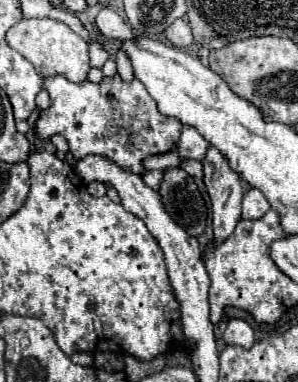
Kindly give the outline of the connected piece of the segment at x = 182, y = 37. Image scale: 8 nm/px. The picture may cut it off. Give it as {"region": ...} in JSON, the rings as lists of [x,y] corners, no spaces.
{"region":[[[183,19],[173,21],[167,29],[165,29],[165,37],[169,39],[169,43],[177,49],[187,49],[193,43],[193,35],[189,29],[189,23]]]}

